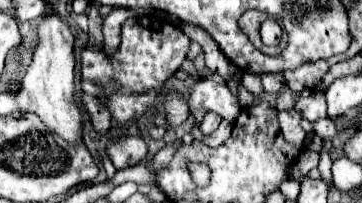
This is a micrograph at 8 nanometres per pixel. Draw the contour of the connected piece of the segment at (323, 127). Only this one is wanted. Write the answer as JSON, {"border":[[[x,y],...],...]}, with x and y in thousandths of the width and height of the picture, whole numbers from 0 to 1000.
{"border":[[[909,576],[895,581],[895,591],[878,591],[873,601],[854,601],[845,586],[831,591],[831,626],[843,650],[870,650],[873,665],[895,675],[895,690],[917,695],[934,665],[934,635],[917,586]]]}

